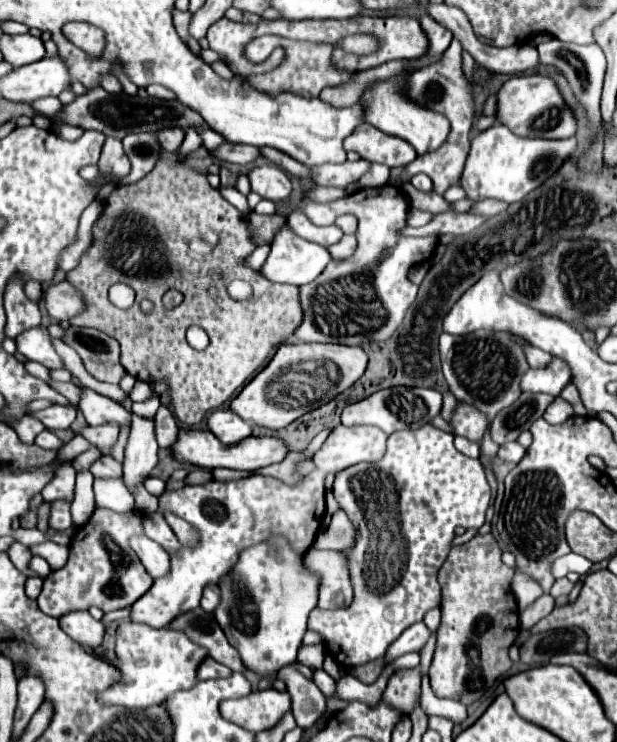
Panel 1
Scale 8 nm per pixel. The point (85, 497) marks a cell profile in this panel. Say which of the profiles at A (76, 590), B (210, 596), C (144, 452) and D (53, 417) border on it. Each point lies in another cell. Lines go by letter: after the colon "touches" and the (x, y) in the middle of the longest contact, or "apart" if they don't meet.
A: touches (87, 519)
B: apart
C: apart
D: apart

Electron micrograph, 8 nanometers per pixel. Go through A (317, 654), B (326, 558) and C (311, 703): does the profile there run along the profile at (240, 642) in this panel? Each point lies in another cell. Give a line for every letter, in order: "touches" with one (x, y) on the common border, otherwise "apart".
A: touches (297, 652)
B: touches (315, 576)
C: touches (283, 667)

